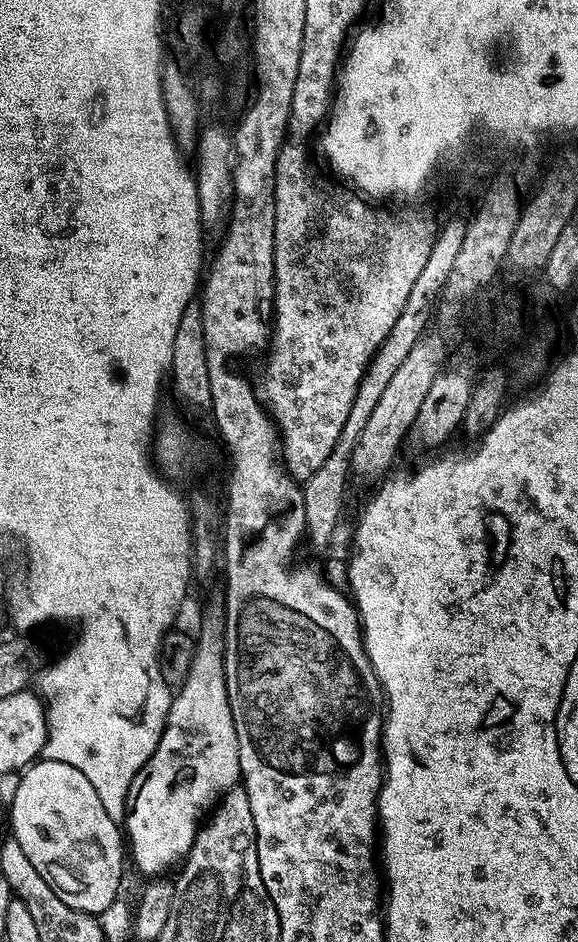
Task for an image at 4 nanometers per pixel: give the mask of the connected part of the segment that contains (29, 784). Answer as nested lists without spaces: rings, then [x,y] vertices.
[[[40,758],[24,768],[20,777],[12,796],[11,835],[22,846],[34,870],[53,888],[65,906],[91,914],[104,912],[118,900],[116,891],[120,888],[124,860],[126,864],[126,848],[117,821],[108,817],[88,779],[74,770],[74,766],[66,766],[66,762]]]

